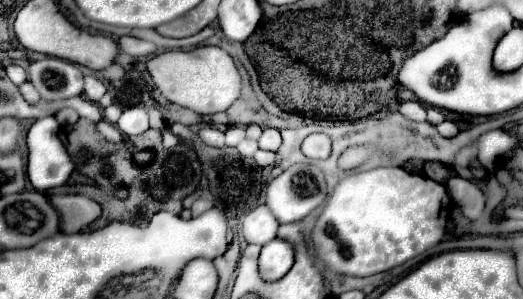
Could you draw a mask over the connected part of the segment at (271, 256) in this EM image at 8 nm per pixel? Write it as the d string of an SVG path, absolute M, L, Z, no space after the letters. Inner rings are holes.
M272 239L260 251L260 277L264 281L276 281L284 277L294 263L294 247L284 239Z

